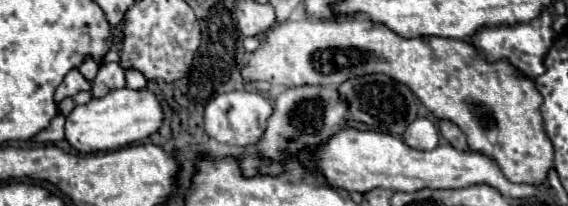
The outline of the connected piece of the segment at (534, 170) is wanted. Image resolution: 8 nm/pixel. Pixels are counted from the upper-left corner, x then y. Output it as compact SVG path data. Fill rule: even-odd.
M368 18L358 20L286 20L280 26L268 30L260 46L248 54L246 62L240 66L240 76L246 82L266 80L274 86L302 86L304 82L322 84L322 86L340 86L342 82L366 76L366 74L386 74L396 82L406 84L418 100L440 120L452 120L458 124L466 138L470 150L480 150L494 158L504 170L504 176L510 182L546 182L546 174L552 168L552 144L544 134L540 106L542 96L534 86L532 78L522 76L522 72L510 64L506 58L488 62L484 54L472 46L468 40L458 38L440 38L440 36L418 36L402 38L392 32L388 26L372 22Z

